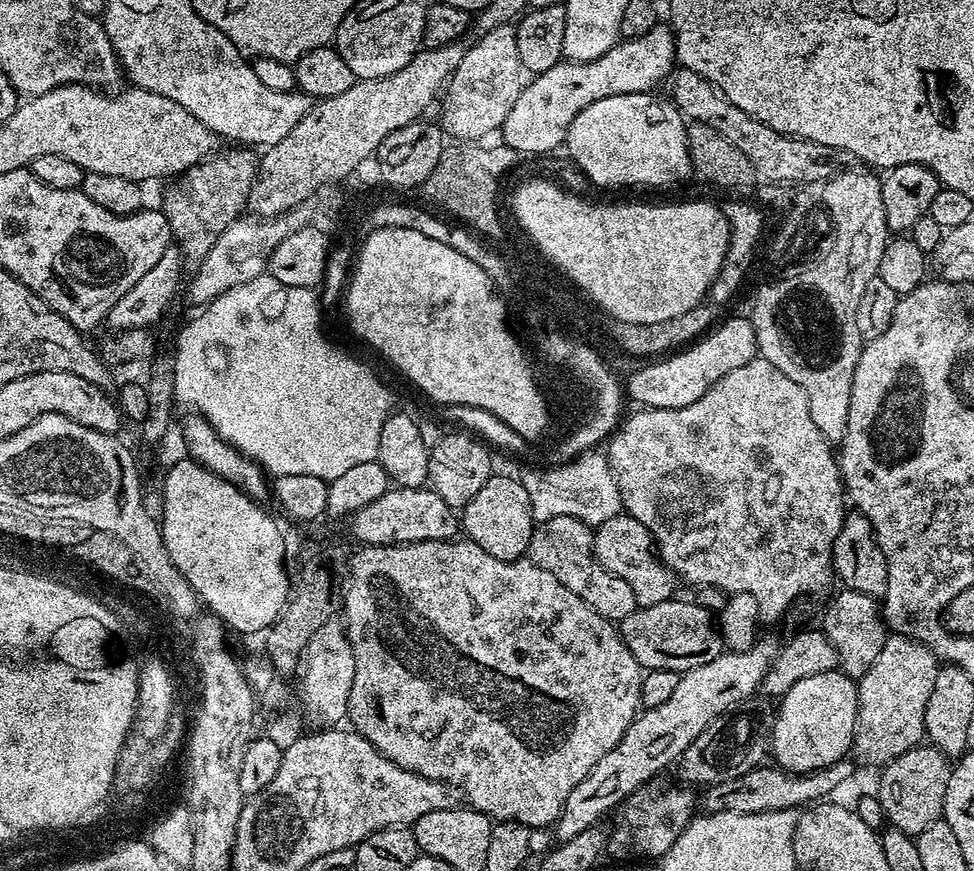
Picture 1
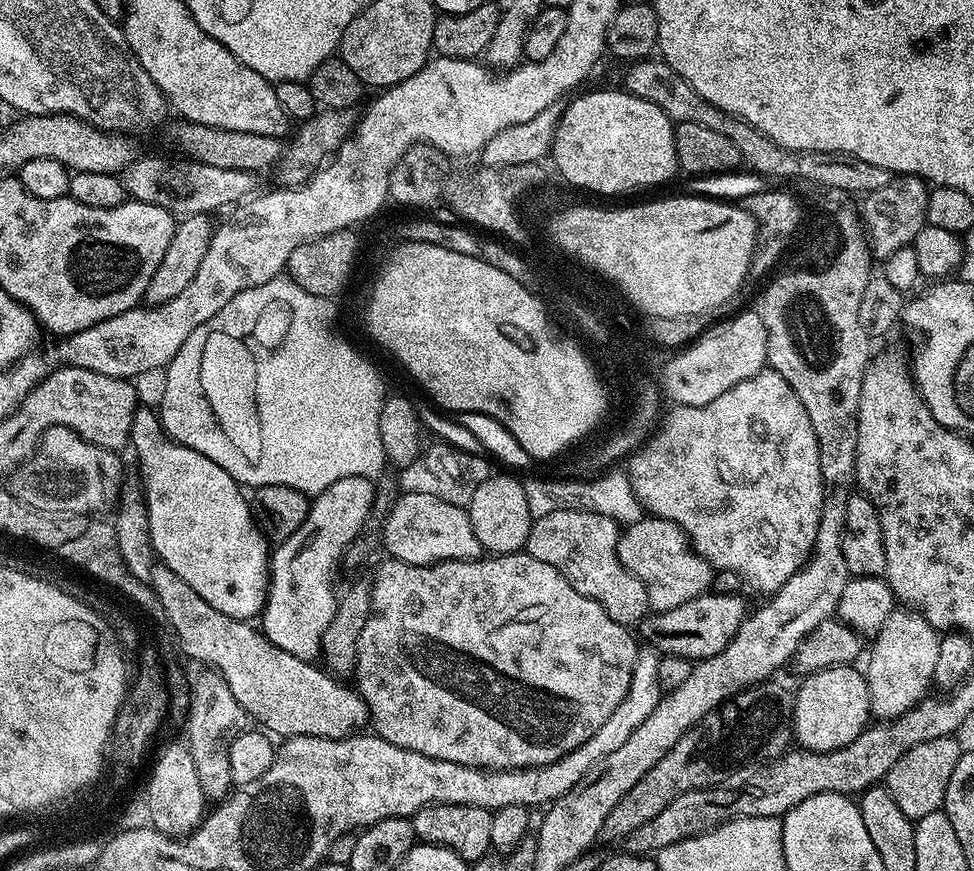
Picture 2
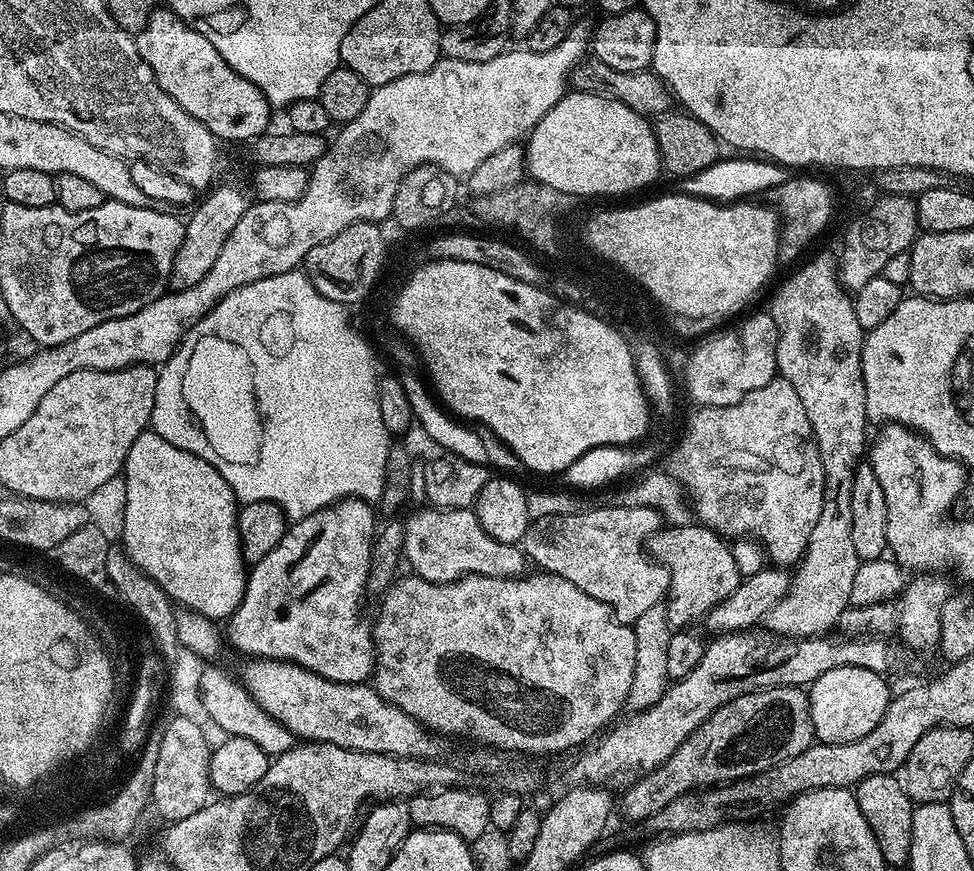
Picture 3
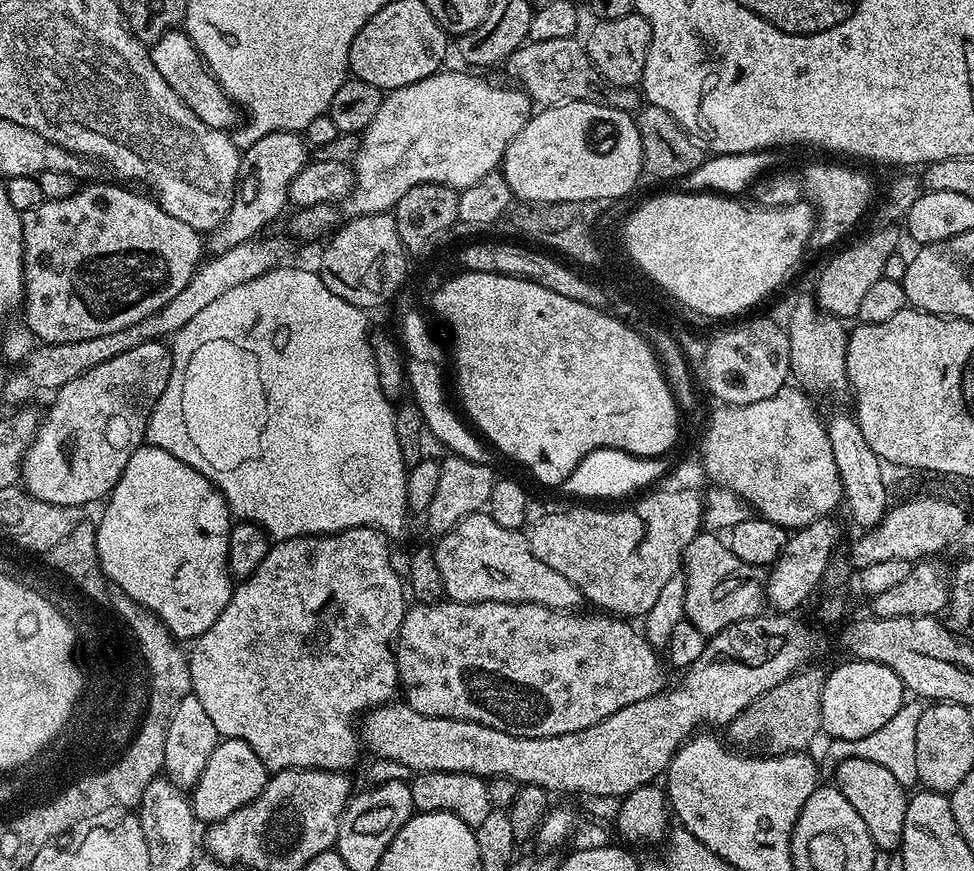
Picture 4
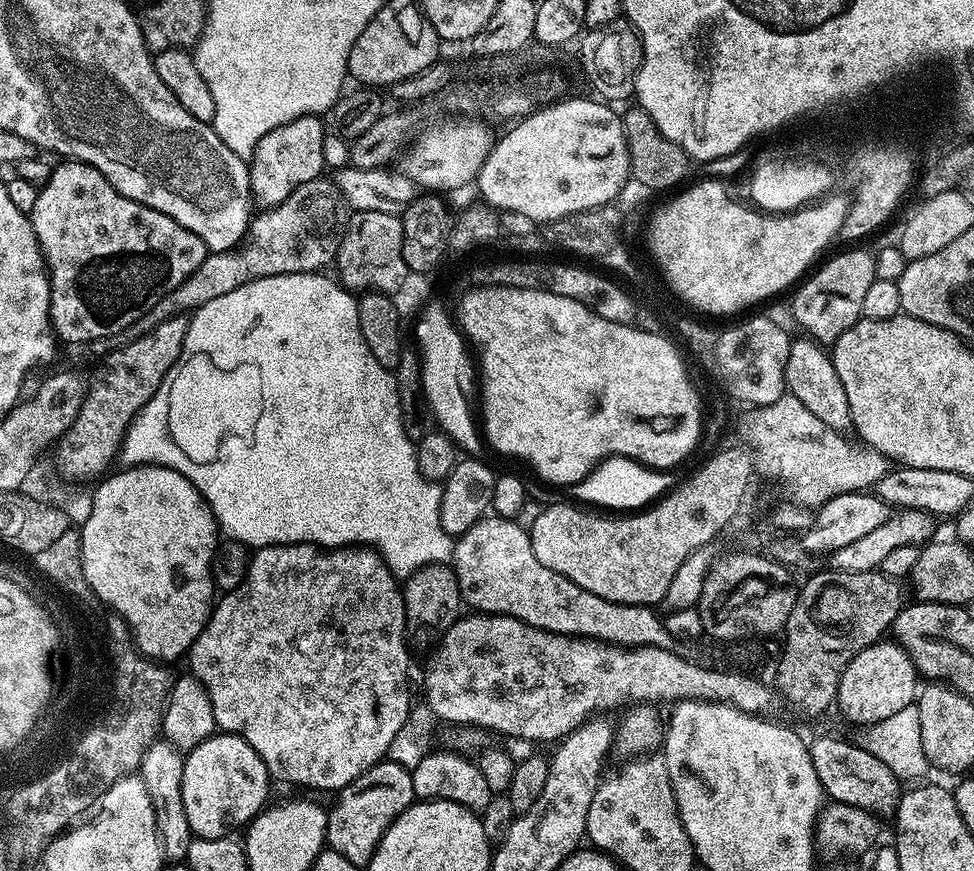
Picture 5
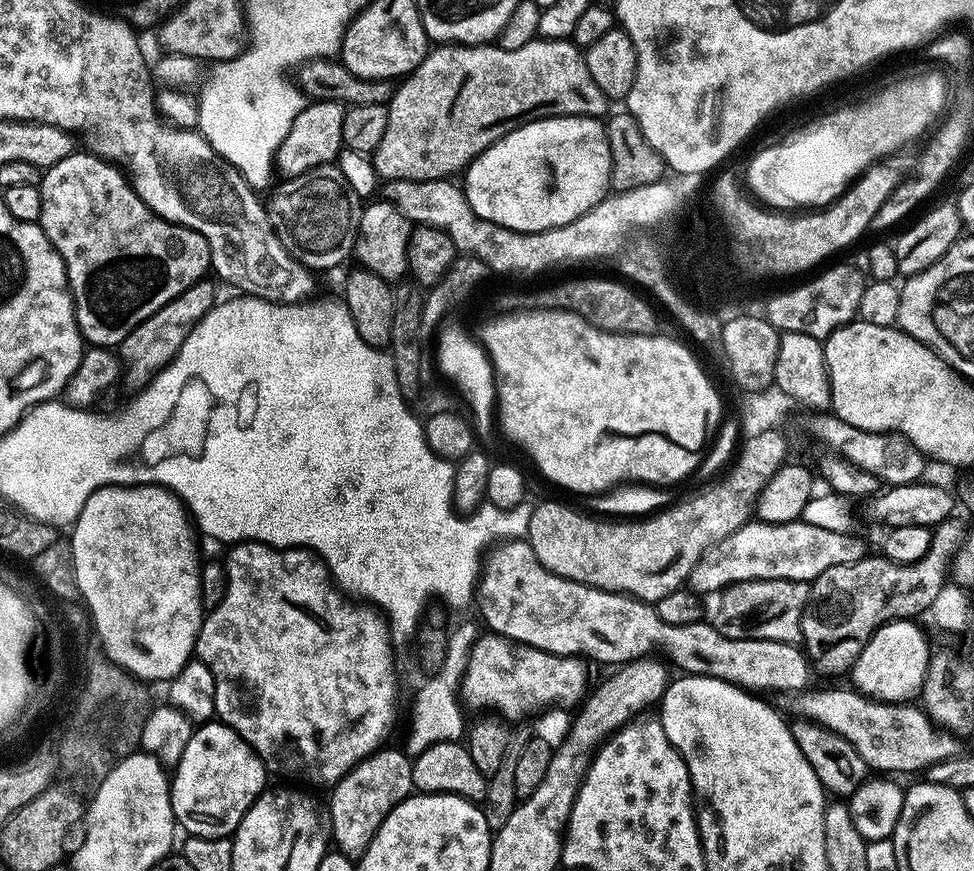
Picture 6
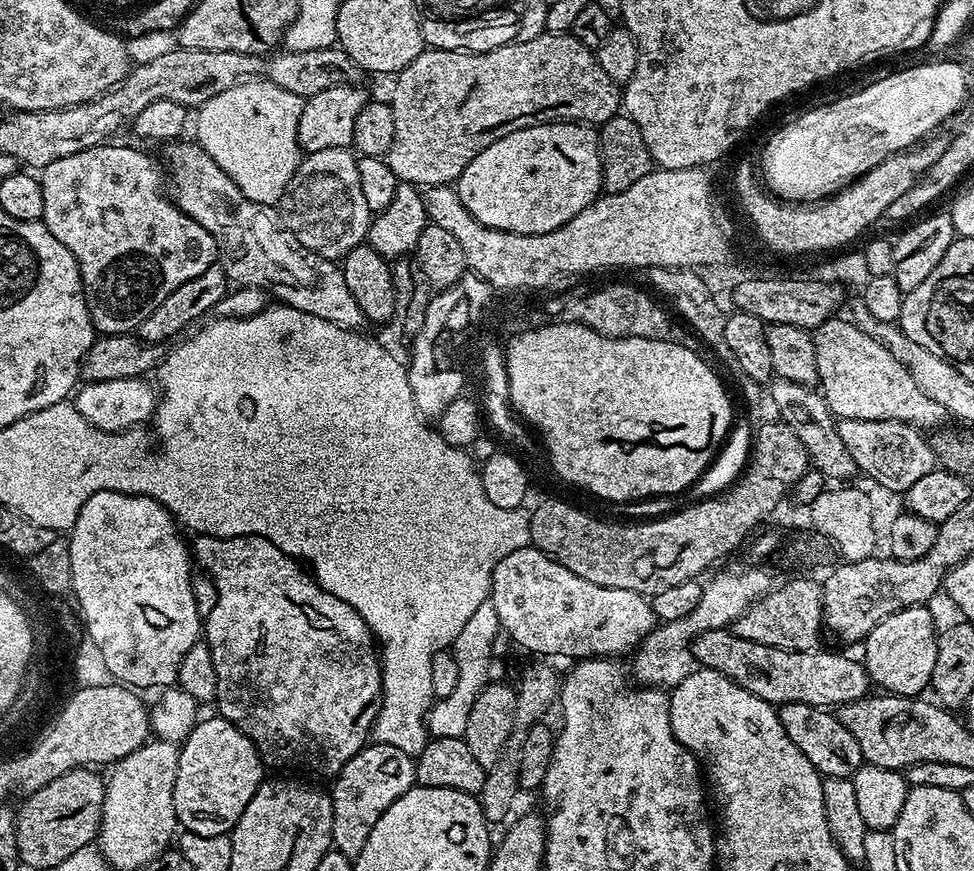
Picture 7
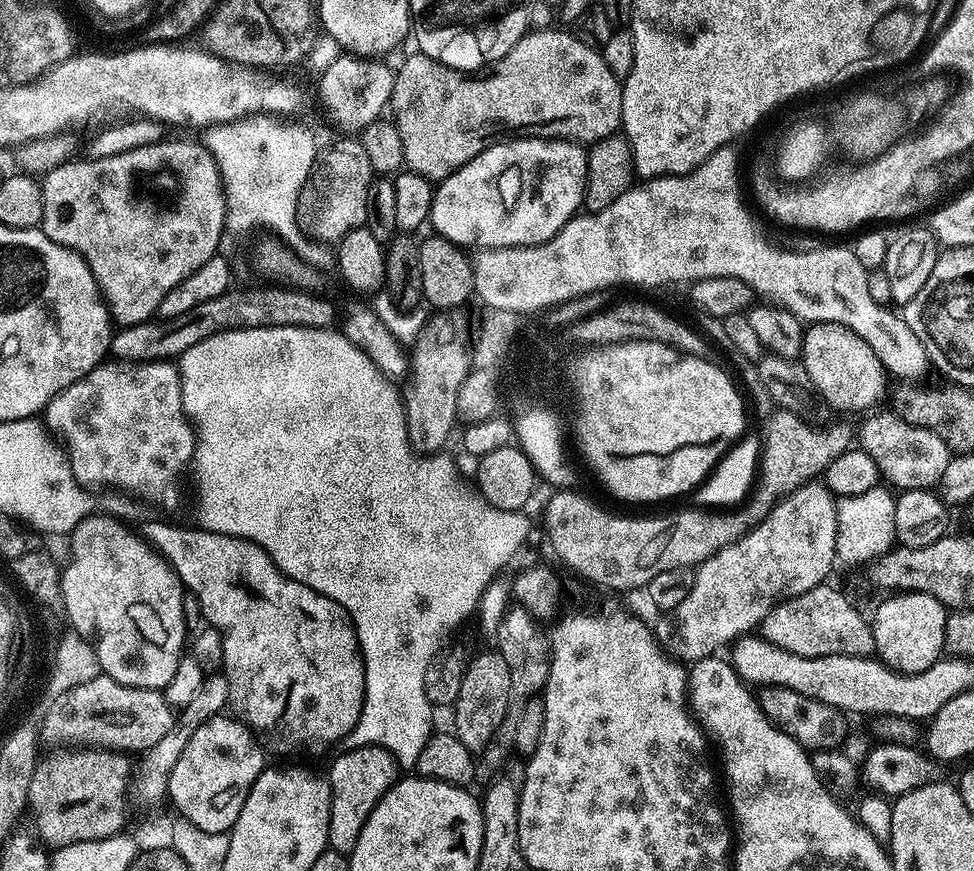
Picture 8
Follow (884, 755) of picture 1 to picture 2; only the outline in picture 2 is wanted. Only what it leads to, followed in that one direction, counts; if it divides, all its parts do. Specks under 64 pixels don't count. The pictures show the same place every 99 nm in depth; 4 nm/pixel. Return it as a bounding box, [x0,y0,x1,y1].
[864,608,939,720]

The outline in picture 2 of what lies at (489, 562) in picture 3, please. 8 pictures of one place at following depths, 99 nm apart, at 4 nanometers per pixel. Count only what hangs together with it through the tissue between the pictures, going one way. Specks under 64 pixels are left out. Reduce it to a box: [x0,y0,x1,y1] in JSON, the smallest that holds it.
[383,490,482,565]

